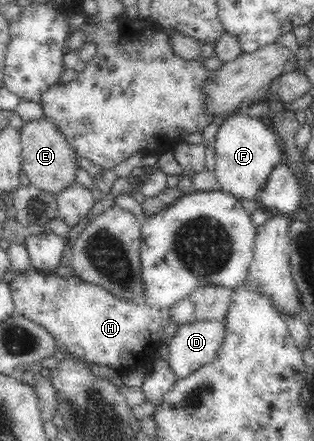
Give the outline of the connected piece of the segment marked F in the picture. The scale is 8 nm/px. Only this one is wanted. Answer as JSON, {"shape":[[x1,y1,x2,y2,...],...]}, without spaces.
{"shape":[[233,112,219,124,213,146,216,153,217,185,220,189,239,201,254,201,259,204,263,187,283,157,281,142,270,124,261,118]]}

